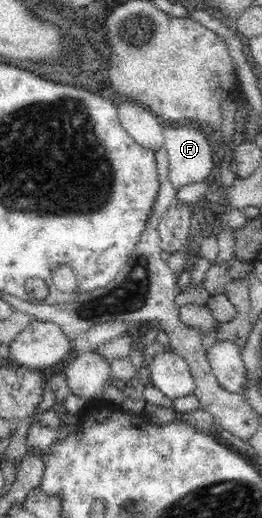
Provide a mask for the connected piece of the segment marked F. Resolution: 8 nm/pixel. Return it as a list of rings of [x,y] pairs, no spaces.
[[[163,124],[163,147],[166,149],[169,171],[168,181],[176,192],[185,186],[192,186],[194,183],[203,181],[212,170],[214,160],[212,159],[212,148],[207,132],[192,124]]]

